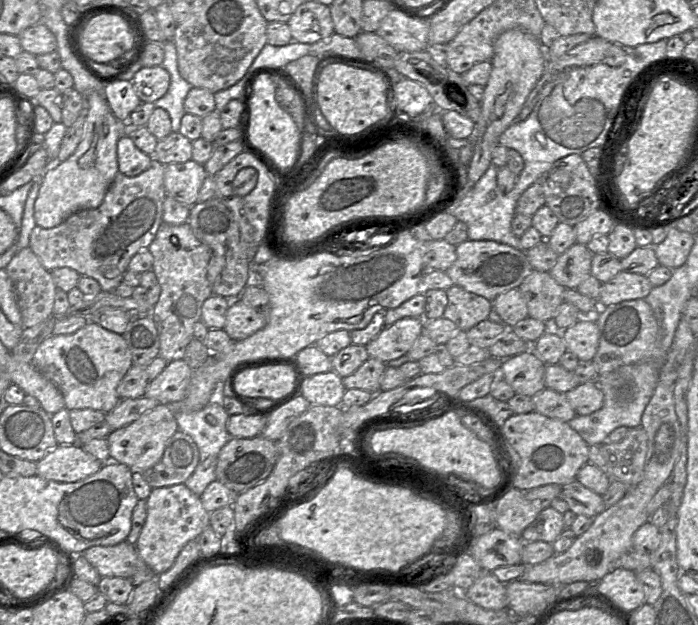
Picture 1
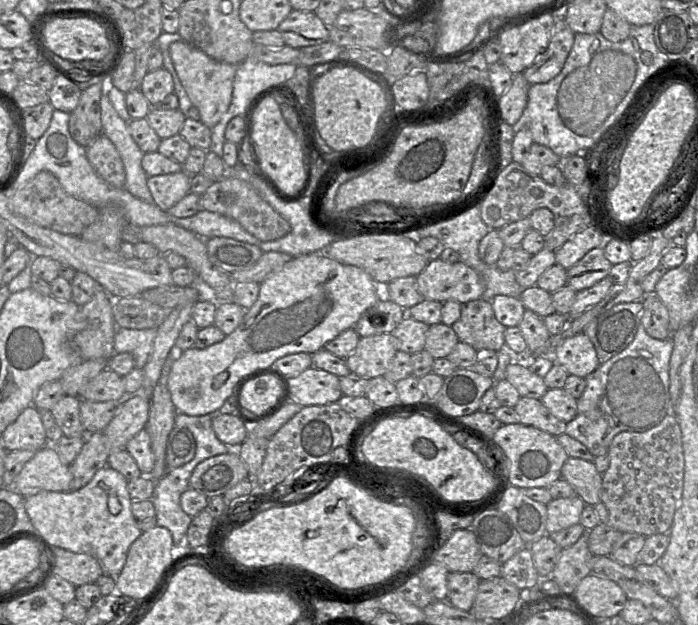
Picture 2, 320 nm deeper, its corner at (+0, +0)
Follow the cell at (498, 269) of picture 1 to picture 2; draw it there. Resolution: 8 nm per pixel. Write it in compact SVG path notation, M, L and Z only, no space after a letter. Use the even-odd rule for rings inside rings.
M440 258L429 261L416 280L422 298L441 303L478 300L485 291L481 275L462 261L449 263Z

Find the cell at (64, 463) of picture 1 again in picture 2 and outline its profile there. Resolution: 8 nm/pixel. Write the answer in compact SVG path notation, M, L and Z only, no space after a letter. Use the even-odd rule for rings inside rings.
M46 444L35 452L16 476L13 488L22 496L43 491L69 491L72 472L53 445Z

